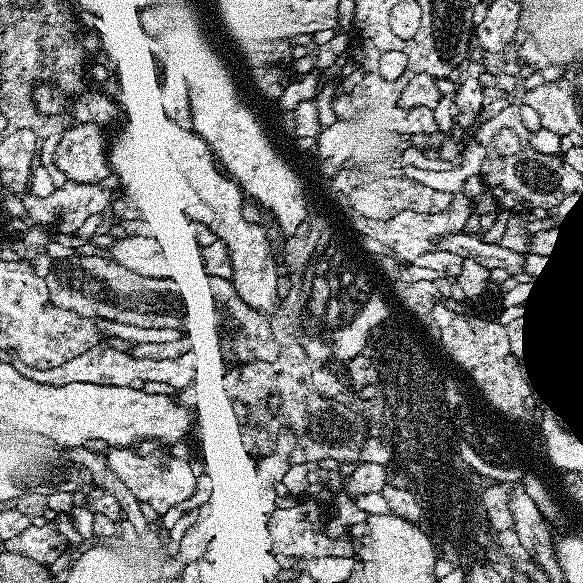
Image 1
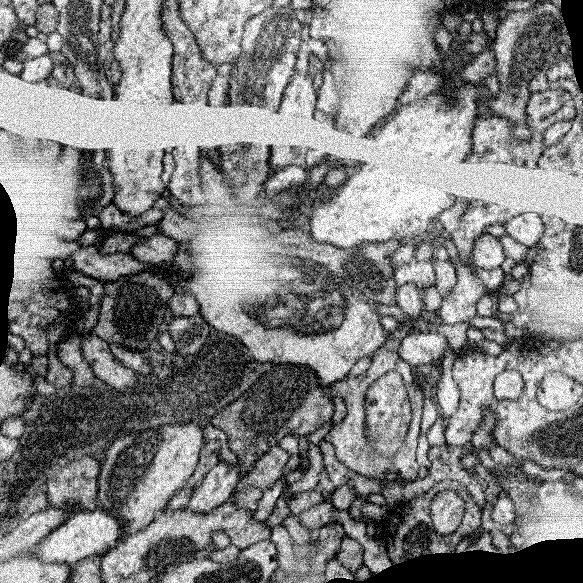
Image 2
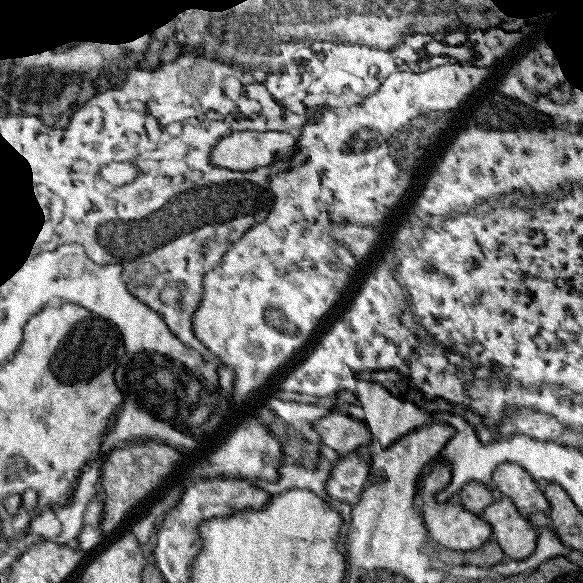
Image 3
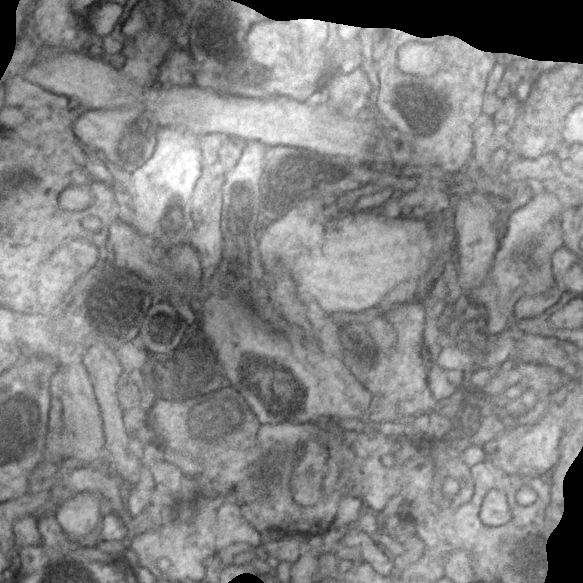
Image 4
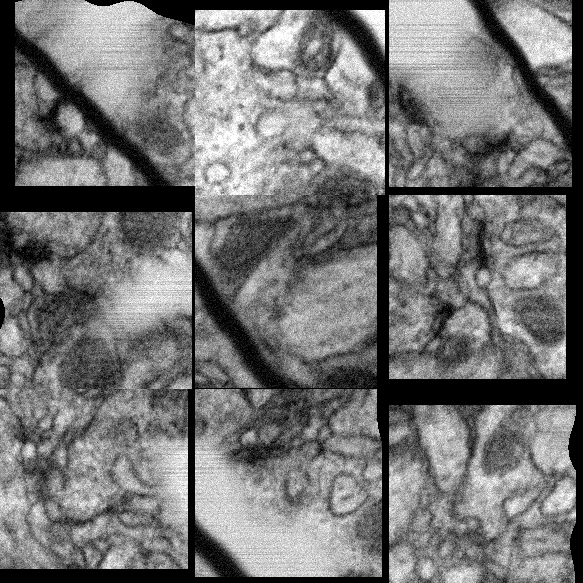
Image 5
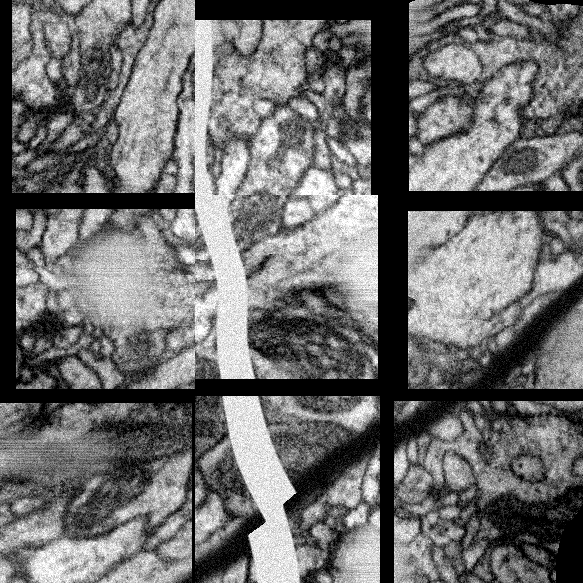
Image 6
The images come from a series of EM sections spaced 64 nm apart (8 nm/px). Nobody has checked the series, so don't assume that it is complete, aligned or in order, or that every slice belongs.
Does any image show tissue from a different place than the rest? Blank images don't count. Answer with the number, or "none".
3

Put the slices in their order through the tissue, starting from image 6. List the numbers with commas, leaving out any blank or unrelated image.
6, 1, 2, 5, 4

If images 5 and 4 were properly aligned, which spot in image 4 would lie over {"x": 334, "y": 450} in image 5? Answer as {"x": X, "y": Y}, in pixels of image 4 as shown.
{"x": 495, "y": 464}

